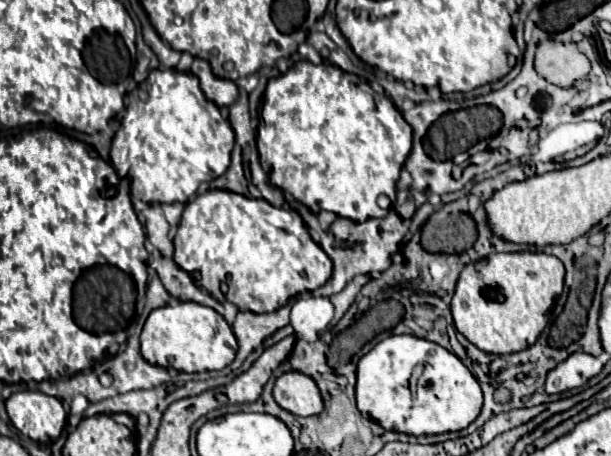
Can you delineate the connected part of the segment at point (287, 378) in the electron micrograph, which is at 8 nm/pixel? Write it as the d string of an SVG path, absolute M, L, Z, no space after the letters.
M292 371L284 373L274 383L276 403L298 417L318 415L322 411L322 397L312 377Z

